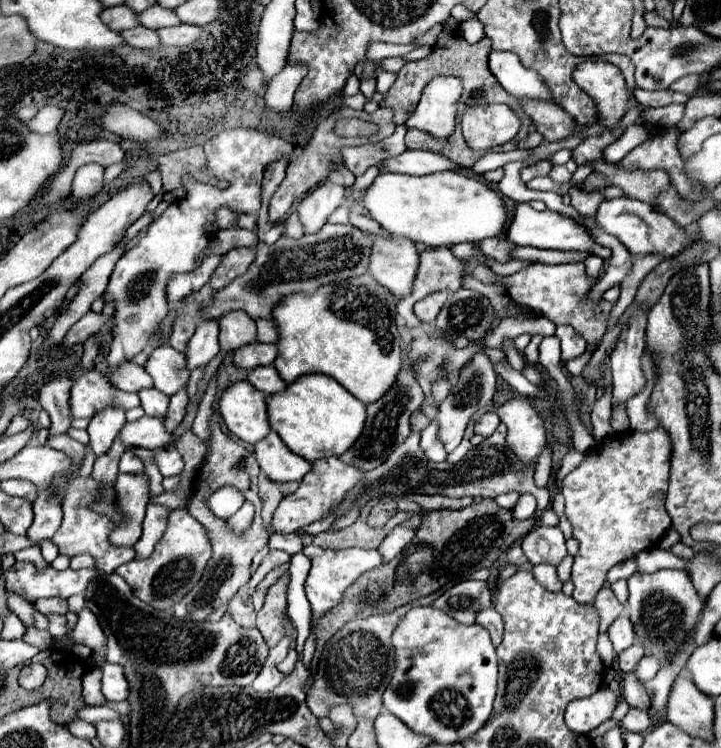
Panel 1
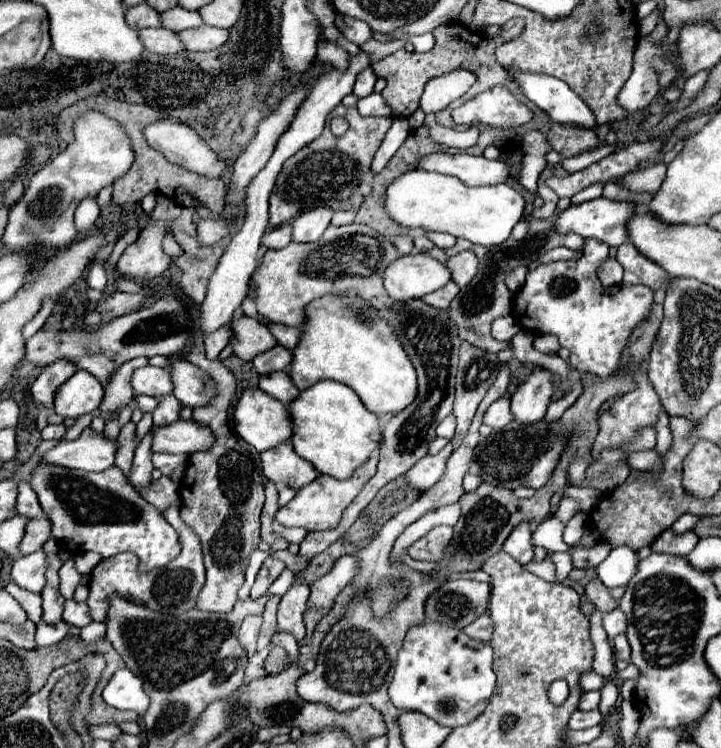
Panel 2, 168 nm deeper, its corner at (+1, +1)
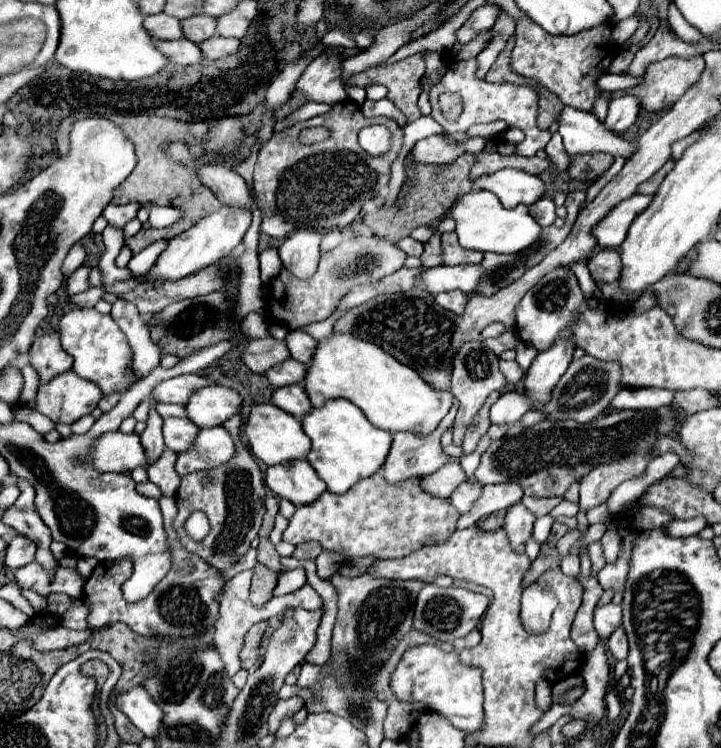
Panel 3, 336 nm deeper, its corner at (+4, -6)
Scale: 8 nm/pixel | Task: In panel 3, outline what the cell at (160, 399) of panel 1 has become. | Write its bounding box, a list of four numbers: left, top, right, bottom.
[163,417,199,453]

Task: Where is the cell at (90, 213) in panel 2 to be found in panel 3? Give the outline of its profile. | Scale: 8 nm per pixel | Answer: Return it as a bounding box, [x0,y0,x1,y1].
[63,243,85,275]

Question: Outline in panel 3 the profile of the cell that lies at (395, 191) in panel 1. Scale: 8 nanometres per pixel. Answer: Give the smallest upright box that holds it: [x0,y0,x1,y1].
[449,191,541,253]

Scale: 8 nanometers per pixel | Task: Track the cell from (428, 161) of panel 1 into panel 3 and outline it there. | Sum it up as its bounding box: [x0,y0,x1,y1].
[473,169,545,207]

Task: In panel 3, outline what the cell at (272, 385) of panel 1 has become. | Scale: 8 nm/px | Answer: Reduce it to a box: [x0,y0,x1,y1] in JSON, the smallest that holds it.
[271,385,313,419]

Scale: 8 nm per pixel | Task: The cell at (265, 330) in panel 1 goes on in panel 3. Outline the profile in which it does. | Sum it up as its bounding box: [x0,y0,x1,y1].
[285,331,317,363]

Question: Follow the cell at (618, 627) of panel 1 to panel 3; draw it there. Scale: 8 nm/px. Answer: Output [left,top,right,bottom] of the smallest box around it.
[595,603,621,643]

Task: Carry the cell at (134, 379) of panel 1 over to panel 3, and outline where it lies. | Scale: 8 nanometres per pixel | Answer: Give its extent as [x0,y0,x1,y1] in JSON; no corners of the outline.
[151,375,211,403]

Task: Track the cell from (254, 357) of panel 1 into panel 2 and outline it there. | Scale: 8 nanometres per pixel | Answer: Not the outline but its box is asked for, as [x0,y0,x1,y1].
[252,346,292,374]

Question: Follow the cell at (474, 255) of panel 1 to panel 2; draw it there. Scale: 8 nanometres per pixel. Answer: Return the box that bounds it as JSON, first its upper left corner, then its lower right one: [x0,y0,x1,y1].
[424,232,456,248]

